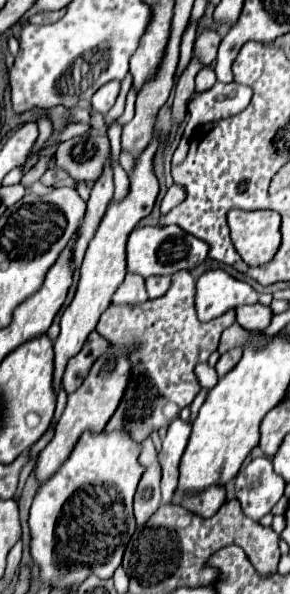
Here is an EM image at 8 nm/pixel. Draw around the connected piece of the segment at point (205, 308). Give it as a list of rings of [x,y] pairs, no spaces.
[[[208,269],[196,279],[196,313],[200,321],[212,321],[228,309],[250,305],[258,301],[258,291],[228,275],[224,269]]]

